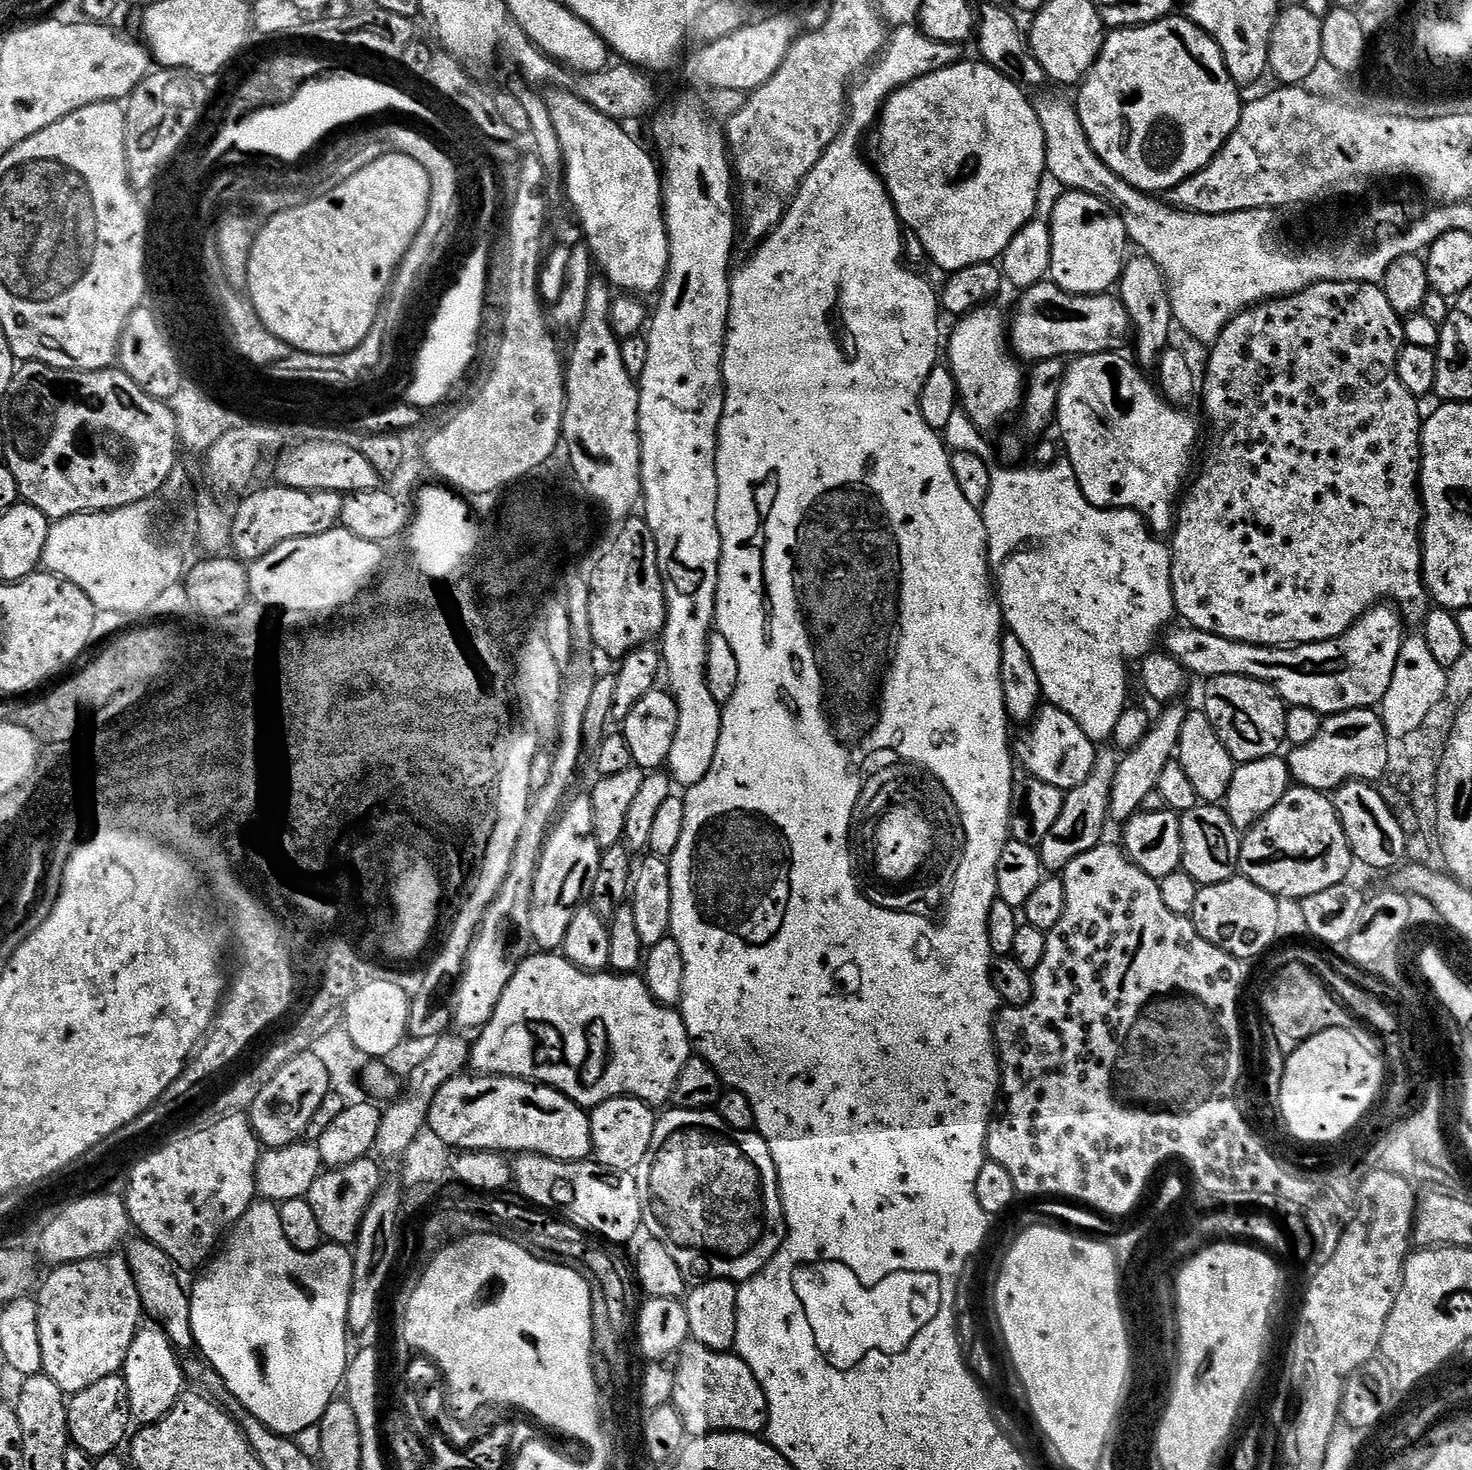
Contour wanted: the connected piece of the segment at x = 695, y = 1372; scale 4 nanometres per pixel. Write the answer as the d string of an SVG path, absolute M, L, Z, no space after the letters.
M694 1339L680 1347L677 1378L671 1403L675 1404L689 1437L708 1436L712 1432L741 1432L760 1436L768 1427L768 1403L758 1378L741 1356L715 1352Z

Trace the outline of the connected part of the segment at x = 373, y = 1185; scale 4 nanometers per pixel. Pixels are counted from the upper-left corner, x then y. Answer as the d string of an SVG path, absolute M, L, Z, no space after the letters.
M371 1155L363 1156L358 1158L358 1162L350 1162L350 1166L321 1171L314 1186L310 1186L306 1199L310 1210L314 1210L314 1218L318 1218L318 1226L325 1241L345 1246L355 1245L362 1218L366 1218L370 1202L385 1183L379 1163L381 1161Z

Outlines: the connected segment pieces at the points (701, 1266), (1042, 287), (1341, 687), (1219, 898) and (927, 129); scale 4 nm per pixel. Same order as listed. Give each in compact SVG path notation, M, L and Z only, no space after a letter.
M672 1108L665 1116L661 1115L657 1119L654 1138L650 1138L650 1150L646 1150L646 1158L642 1158L634 1175L638 1186L638 1202L642 1202L643 1231L651 1239L662 1242L662 1246L666 1246L670 1258L674 1258L674 1262L678 1262L678 1270L682 1270L685 1281L730 1280L743 1282L749 1280L752 1276L757 1276L770 1263L774 1254L782 1246L786 1221L784 1219L784 1203L780 1197L780 1179L776 1173L774 1158L770 1154L770 1146L766 1146L760 1133L755 1130L751 1132L730 1130L730 1126L726 1126L726 1122L722 1122L722 1118L712 1110L691 1112L685 1108Z
M1045 282L1023 289L1021 296L1024 297L1016 304L1016 317L1013 315L1010 320L1010 347L1021 361L1093 356L1123 349L1127 340L1129 343L1134 325L1115 295L1075 296Z
M1384 602L1369 608L1338 638L1317 644L1263 648L1261 644L1234 642L1191 626L1176 627L1167 629L1163 647L1193 677L1238 674L1261 680L1279 694L1285 705L1314 710L1324 718L1359 708L1375 709L1382 703L1386 690L1390 690L1398 650L1402 650L1406 635L1401 613Z
M1237 874L1226 882L1203 885L1190 919L1206 942L1248 962L1251 956L1262 955L1275 942L1280 928L1280 907L1282 904L1277 897Z
M979 58L967 60L961 59L948 68L940 68L937 72L926 74L922 78L905 84L897 92L892 93L884 102L884 107L880 109L880 119L878 121L878 132L880 128L880 164L878 171L881 180L888 187L888 193L892 199L892 205L896 211L901 225L909 233L916 235L918 243L924 247L924 252L944 271L944 274L951 274L962 270L966 266L975 264L987 264L1003 257L1006 246L1026 226L1029 220L1037 215L1036 199L1040 196L1040 183L1046 180L1048 167L1046 166L1046 138L1042 132L1042 122L1038 120L1035 103L1024 92L1015 80L1011 80L994 66L985 64Z

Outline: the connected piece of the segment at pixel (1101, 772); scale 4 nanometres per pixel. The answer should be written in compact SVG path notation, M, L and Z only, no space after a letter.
M1101 747L1096 753L1096 761L1089 777L1081 785L1074 786L1066 792L1062 814L1058 814L1058 822L1054 822L1050 834L1046 834L1046 838L1042 838L1038 845L1040 865L1045 873L1063 873L1064 868L1070 866L1074 858L1078 858L1078 854L1094 850L1094 846L1098 846L1105 839L1104 827L1110 824L1111 788L1120 761L1121 757L1115 747Z

